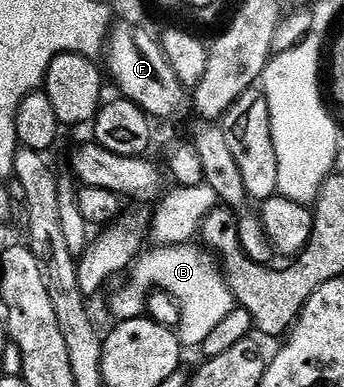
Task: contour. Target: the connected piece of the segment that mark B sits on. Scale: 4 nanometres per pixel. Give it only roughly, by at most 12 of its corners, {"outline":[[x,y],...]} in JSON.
{"outline":[[198,243],[137,258],[139,283],[179,307],[183,346],[236,309],[215,254]]}

